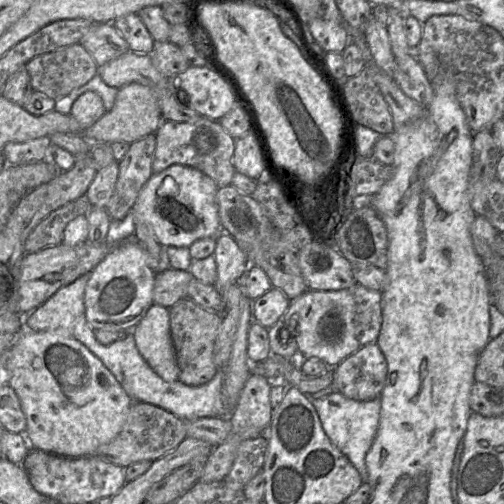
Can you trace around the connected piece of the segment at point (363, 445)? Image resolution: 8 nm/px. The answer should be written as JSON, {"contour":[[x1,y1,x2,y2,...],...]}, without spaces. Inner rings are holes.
{"contour":[[333,392,321,399,311,400,322,428,331,442,349,459,359,472,362,483,368,482,366,455,375,439,380,421,380,398,357,401,339,392]]}

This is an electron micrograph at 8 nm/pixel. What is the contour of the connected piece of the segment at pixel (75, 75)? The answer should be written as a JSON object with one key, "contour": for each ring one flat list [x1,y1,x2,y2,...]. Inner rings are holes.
{"contour":[[80,43,41,54,26,63,24,67,30,76,33,90,41,92,53,100,68,95,98,73,96,62]]}

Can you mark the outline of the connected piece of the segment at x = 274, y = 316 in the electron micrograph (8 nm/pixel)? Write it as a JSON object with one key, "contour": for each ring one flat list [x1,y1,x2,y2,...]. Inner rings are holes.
{"contour":[[271,288,261,297,253,301,253,321,266,329,281,320,290,305,290,300,278,288]]}

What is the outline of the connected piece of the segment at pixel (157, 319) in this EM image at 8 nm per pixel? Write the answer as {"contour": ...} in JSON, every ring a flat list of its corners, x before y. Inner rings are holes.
{"contour":[[152,304,132,330,137,349,149,366,165,381,179,378,179,366,170,330,169,308]]}

